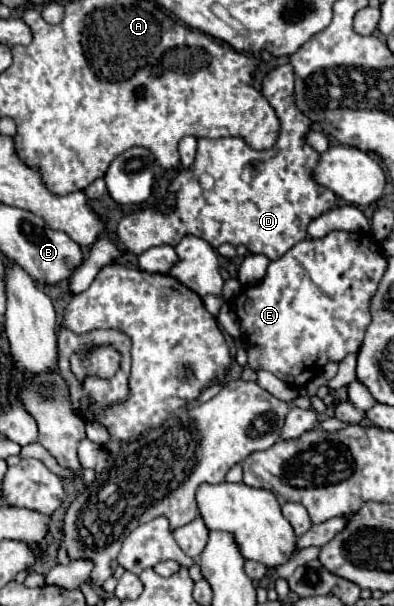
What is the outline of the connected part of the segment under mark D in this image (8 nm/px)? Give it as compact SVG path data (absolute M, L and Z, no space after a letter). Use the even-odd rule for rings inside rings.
M289 62L265 74L261 94L269 98L269 104L281 120L281 134L275 146L257 152L247 148L241 138L199 138L193 166L181 168L169 184L175 206L167 210L161 204L155 204L133 212L119 222L117 248L121 250L121 256L141 254L163 244L177 246L181 238L197 236L207 240L213 248L227 242L233 246L243 244L253 254L265 254L269 260L277 260L291 246L307 238L307 224L313 218L335 206L337 196L313 178L321 154L307 144L313 122L295 106L295 72ZM253 162L263 162L263 170L247 182L241 174L243 168ZM203 172L211 176L211 186L201 184Z

